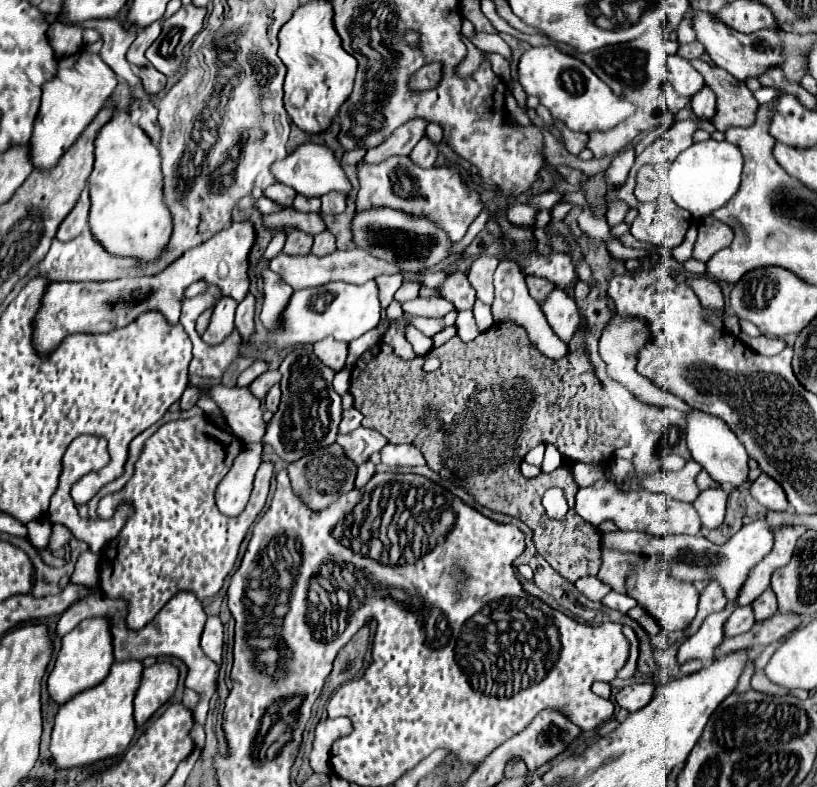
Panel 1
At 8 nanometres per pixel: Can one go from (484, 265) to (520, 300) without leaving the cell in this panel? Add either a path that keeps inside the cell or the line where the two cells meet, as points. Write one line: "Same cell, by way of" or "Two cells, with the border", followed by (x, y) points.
Two cells, with the border (490, 305), (494, 302), (494, 284), (492, 283), (493, 274), (495, 273), (495, 270), (497, 269), (499, 262)

